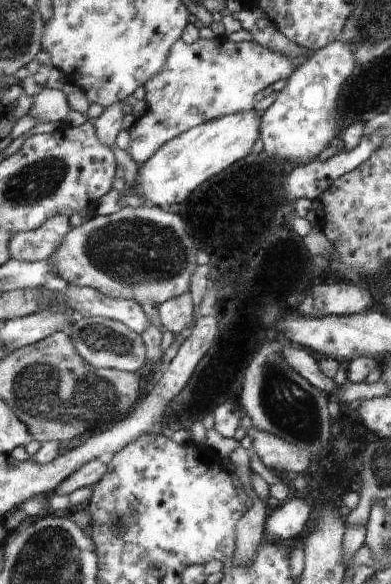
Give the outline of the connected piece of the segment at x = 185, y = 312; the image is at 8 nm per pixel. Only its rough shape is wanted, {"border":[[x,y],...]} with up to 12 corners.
{"border":[[190,292],[157,306],[162,326],[176,335],[194,320]]}

